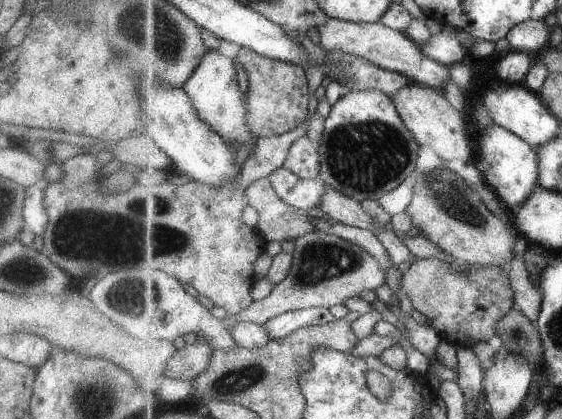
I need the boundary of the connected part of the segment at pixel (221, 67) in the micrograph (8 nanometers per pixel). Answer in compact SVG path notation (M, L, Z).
M210 49L204 55L198 69L194 71L192 77L184 83L188 95L192 97L192 101L196 105L196 109L200 113L200 117L212 126L214 131L218 131L228 142L248 149L248 156L254 153L256 143L258 141L256 135L252 133L250 125L248 125L248 100L247 94L242 93L240 81L238 81L238 71L234 67L234 61L222 55L216 49Z

